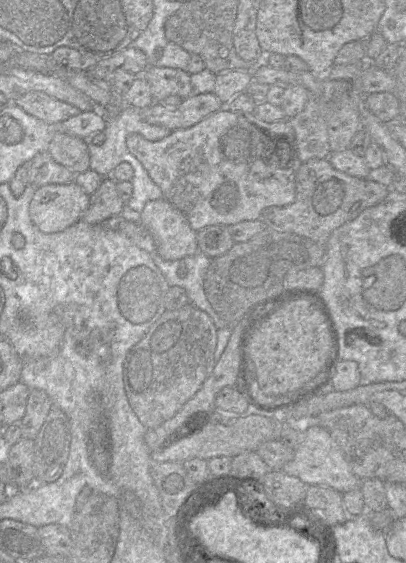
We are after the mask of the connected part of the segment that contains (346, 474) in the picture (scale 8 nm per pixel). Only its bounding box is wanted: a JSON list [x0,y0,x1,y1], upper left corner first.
[282,426,362,494]

